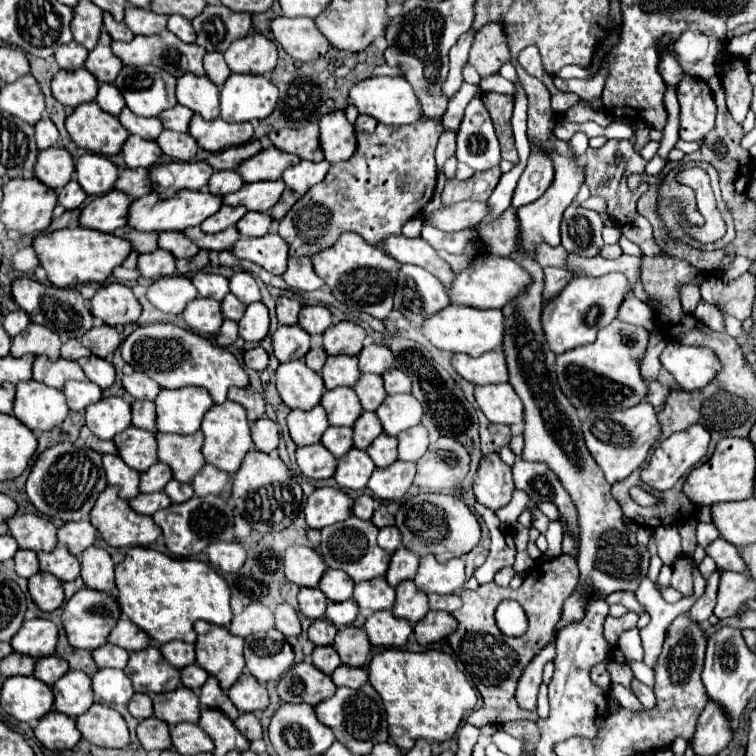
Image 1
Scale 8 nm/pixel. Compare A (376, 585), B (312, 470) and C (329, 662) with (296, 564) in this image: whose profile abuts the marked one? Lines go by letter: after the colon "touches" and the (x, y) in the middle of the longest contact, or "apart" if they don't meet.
A: apart
B: apart
C: apart

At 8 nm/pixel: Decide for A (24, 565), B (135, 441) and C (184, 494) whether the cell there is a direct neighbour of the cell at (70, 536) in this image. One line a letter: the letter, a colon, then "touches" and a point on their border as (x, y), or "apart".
A: apart
B: apart
C: apart

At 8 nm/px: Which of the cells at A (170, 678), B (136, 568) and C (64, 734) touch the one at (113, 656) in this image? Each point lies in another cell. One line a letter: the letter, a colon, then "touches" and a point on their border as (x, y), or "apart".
A: touches (127, 660)
B: apart
C: apart

